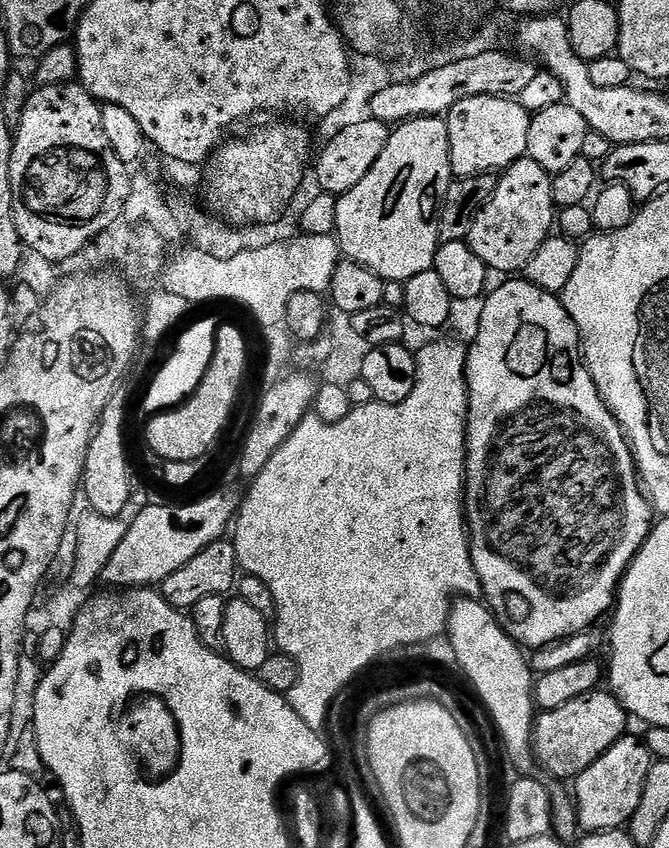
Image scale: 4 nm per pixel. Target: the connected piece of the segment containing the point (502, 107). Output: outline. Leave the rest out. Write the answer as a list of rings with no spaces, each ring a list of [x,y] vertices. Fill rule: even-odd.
[[[506,96],[462,98],[462,102],[458,102],[447,112],[446,119],[448,137],[450,138],[450,162],[452,163],[453,177],[492,174],[497,170],[508,168],[516,160],[525,159],[532,116],[520,105],[519,99]]]

